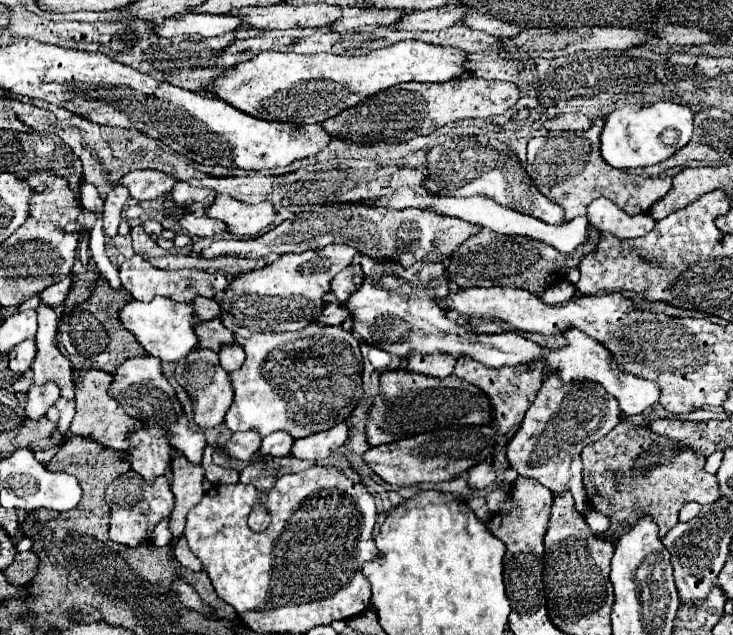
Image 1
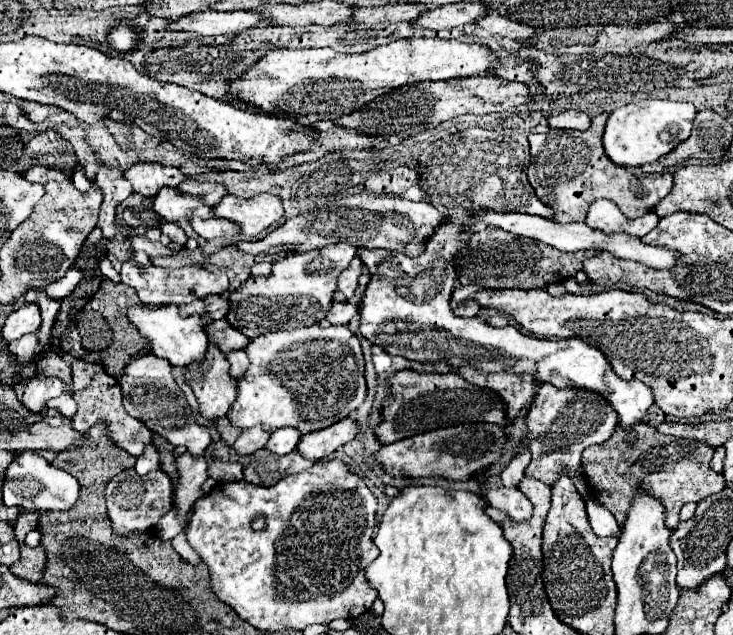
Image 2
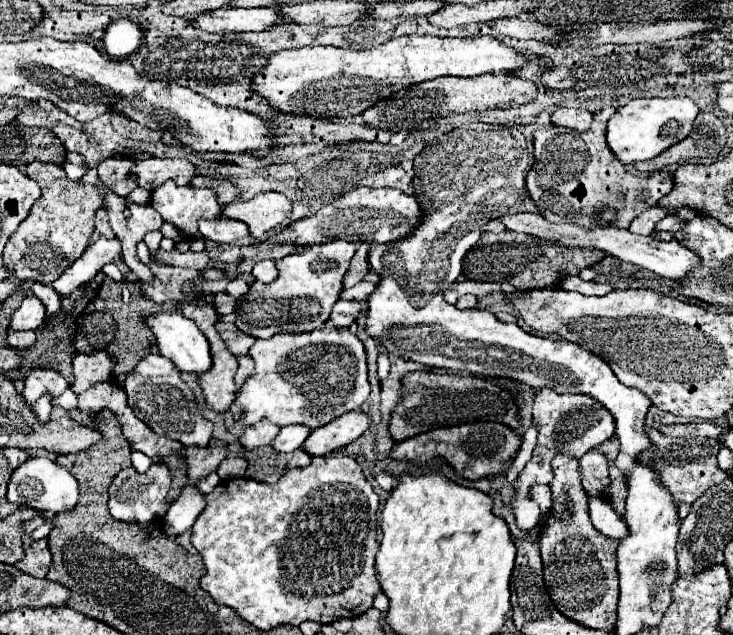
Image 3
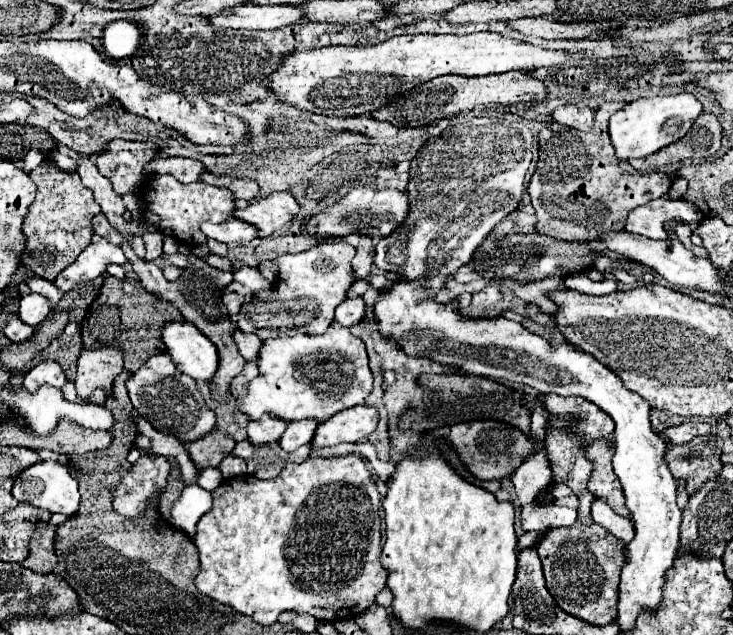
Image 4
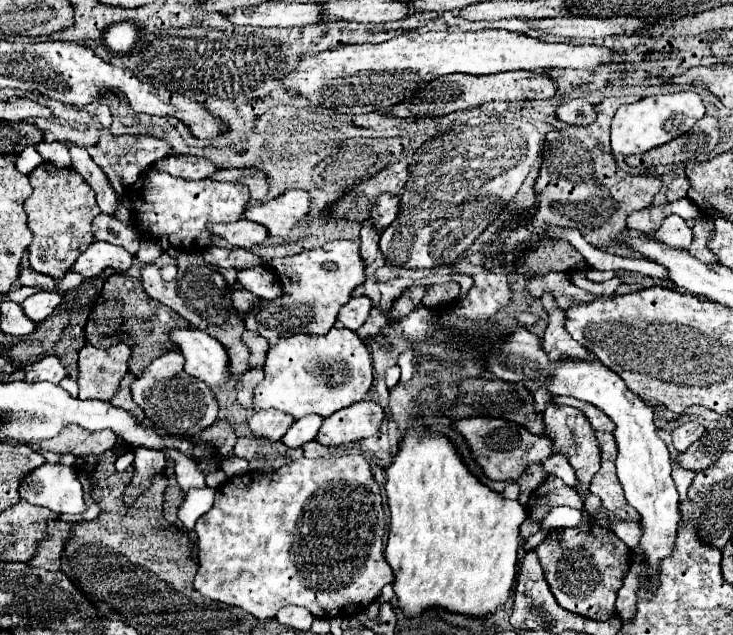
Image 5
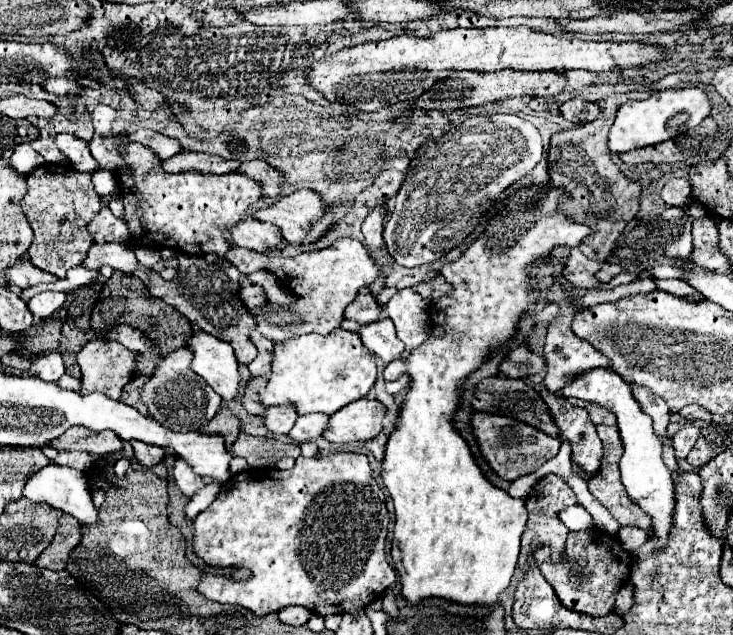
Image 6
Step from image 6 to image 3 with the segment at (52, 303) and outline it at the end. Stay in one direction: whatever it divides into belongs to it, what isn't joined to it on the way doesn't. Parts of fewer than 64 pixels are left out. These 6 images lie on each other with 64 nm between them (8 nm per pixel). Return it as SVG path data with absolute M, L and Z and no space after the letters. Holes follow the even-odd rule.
M32 296L32 298L24 298L22 306L12 314L10 318L10 326L8 330L18 332L18 330L36 330L44 324L44 308L42 302Z

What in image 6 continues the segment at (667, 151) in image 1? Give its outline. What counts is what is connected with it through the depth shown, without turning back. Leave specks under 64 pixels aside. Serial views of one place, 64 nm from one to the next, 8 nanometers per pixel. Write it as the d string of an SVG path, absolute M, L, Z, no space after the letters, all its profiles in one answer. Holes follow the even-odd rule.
M682 88L682 90L664 90L654 92L646 100L626 102L618 108L616 120L610 130L610 152L612 154L624 154L636 148L652 146L666 142L670 138L676 138L684 134L686 130L698 126L706 116L710 114L710 100L700 88Z

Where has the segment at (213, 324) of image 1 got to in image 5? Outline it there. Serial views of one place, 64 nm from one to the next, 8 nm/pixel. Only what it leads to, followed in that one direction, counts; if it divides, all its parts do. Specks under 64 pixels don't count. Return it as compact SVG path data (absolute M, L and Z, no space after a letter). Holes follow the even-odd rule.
M244 332L242 334L242 342L248 346L250 350L250 368L262 368L264 360L266 360L266 348L268 348L268 340L262 338L256 332Z

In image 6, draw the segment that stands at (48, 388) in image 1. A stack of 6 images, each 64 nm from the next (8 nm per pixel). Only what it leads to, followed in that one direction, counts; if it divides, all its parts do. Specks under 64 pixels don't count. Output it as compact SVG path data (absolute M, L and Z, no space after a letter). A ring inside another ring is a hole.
M44 354L32 360L32 366L28 370L30 376L38 376L46 382L58 382L64 374L64 364L60 354Z

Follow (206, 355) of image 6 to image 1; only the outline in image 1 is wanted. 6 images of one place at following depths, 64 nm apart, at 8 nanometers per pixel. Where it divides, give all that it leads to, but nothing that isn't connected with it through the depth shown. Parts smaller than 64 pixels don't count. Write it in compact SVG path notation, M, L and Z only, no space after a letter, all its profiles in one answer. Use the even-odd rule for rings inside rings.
M154 296L152 302L128 300L128 304L120 308L118 318L122 326L136 336L138 344L146 350L146 354L160 358L162 362L178 362L188 352L196 350L198 340L194 338L194 330L192 330L196 320L190 304L180 304L166 296Z

